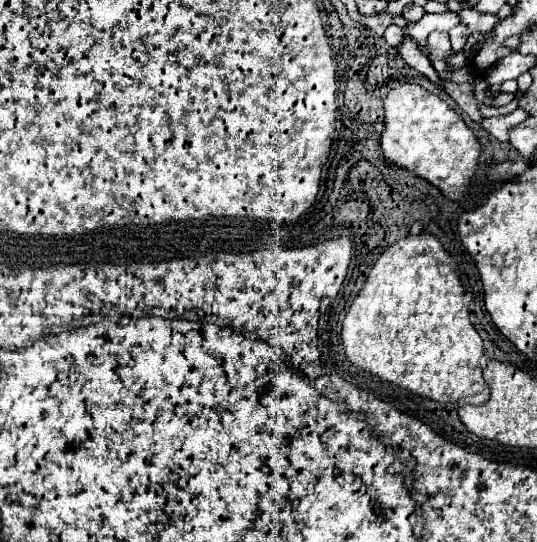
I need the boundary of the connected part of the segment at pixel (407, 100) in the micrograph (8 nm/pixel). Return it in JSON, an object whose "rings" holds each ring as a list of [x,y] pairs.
{"rings":[[[405,83],[405,85],[399,85],[393,91],[389,91],[389,95],[383,101],[383,111],[385,111],[385,117],[383,117],[385,129],[381,133],[379,145],[383,149],[385,163],[389,167],[395,167],[395,169],[405,169],[405,171],[413,173],[415,177],[431,183],[447,199],[461,201],[465,197],[469,185],[471,185],[471,179],[475,177],[477,159],[479,159],[479,153],[481,153],[479,141],[475,139],[473,131],[465,125],[461,115],[455,113],[439,95],[419,87],[415,83]]]}

